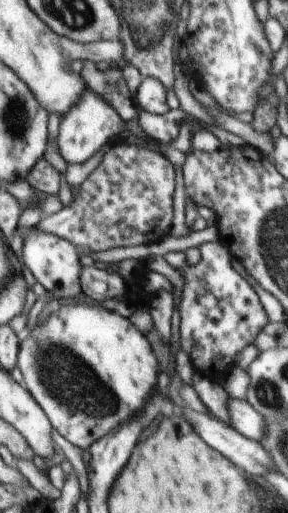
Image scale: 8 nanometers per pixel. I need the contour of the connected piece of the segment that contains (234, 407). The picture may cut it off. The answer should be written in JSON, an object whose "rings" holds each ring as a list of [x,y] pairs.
{"rings":[[[229,398],[229,425],[242,436],[253,441],[259,441],[268,436],[267,422],[258,415],[255,408],[246,400]]]}

